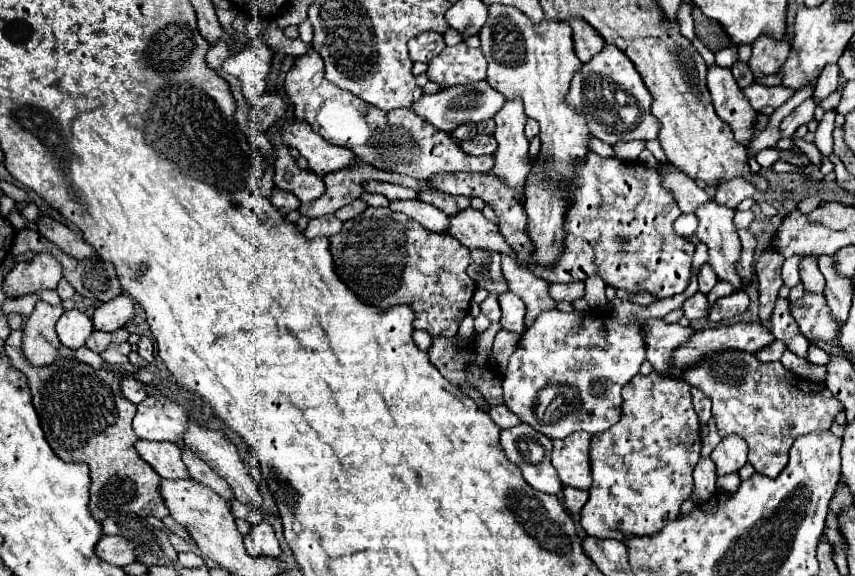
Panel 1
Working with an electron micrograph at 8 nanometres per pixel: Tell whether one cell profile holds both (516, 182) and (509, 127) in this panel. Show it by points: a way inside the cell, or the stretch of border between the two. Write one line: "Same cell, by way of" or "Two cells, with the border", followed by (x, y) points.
Same cell, by way of (505, 155)

